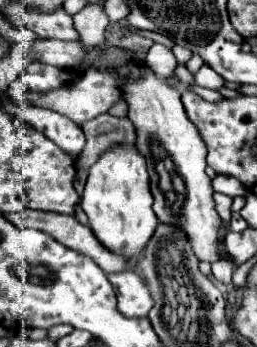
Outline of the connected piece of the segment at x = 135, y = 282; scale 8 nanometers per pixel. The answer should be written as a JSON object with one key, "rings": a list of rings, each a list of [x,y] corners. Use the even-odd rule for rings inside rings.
{"rings":[[[125,270],[119,274],[107,276],[115,294],[117,294],[117,310],[127,318],[145,318],[153,308],[153,298],[139,278],[137,272]]]}

